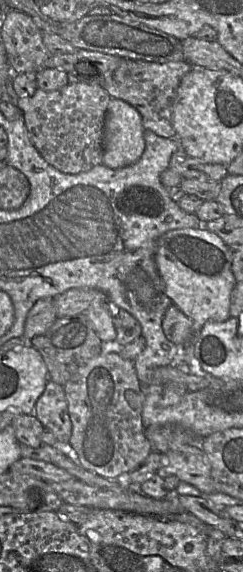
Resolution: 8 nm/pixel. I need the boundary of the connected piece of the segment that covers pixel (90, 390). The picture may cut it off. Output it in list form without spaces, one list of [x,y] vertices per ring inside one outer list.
[[[116,351],[102,352],[79,369],[64,385],[64,390],[72,422],[72,434],[68,445],[85,469],[110,480],[122,480],[125,475],[138,468],[153,451],[145,436],[142,422],[144,393],[132,360],[123,358]]]

